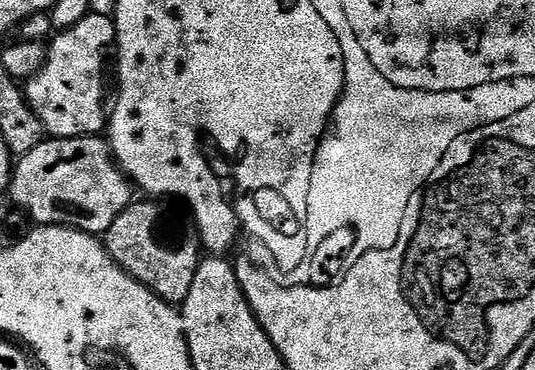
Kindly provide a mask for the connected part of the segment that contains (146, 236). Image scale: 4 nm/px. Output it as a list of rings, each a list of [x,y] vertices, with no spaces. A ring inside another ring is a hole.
[[[165,199],[134,200],[111,223],[111,227],[103,235],[105,250],[113,256],[113,262],[121,265],[132,277],[142,281],[152,293],[159,295],[169,305],[180,307],[187,299],[187,291],[191,291],[191,283],[195,283],[195,271],[203,260],[201,237],[197,233],[197,225],[188,212],[176,209],[176,204]]]

